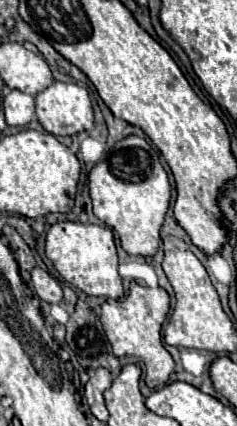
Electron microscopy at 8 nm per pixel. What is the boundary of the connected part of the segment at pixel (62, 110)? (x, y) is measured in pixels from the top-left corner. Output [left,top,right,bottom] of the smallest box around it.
[36,81,94,137]

